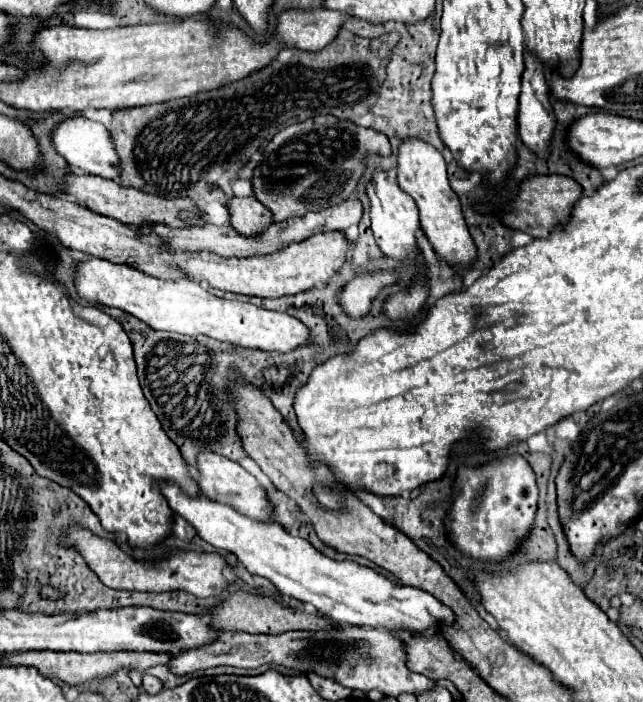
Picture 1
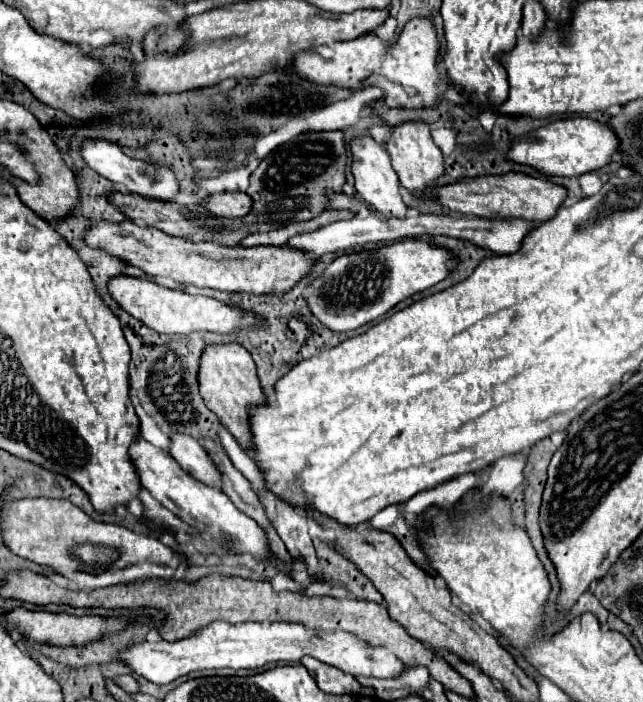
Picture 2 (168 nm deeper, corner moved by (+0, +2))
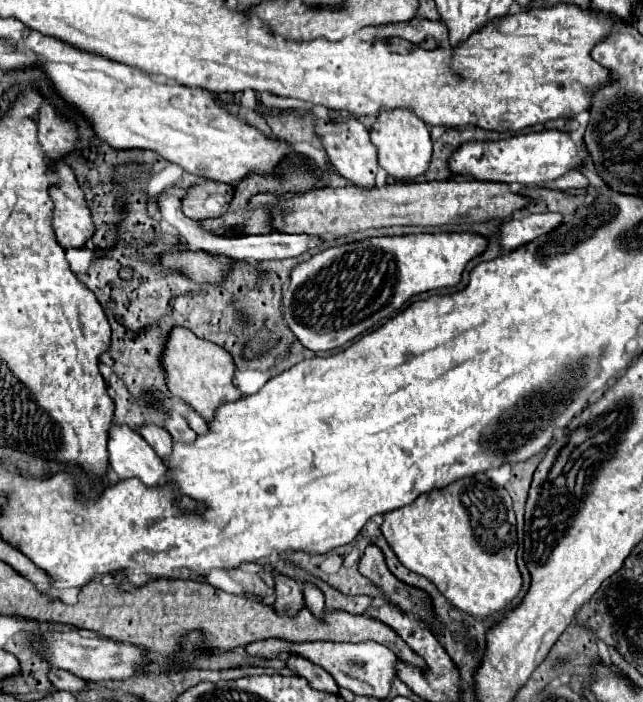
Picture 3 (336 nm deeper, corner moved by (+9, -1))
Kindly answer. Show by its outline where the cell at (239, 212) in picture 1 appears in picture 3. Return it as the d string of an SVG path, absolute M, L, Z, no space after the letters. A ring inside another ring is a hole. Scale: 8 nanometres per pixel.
M209 180L205 184L195 184L183 198L183 214L193 220L217 218L227 212L233 198L233 186Z

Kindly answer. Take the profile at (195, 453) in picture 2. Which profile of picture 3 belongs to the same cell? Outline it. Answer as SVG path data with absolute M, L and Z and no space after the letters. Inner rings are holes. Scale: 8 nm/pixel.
M145 424L141 428L141 436L147 440L147 444L157 452L159 458L167 458L173 450L173 440L171 434L167 434L167 430L163 430L161 426L153 426L153 424Z

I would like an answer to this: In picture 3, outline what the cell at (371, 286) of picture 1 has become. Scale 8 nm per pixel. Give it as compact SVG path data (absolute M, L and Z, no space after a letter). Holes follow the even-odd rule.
M469 232L367 238L327 248L291 272L289 288L283 292L285 322L313 352L339 348L379 326L411 296L457 286L465 264L483 250L485 238Z

